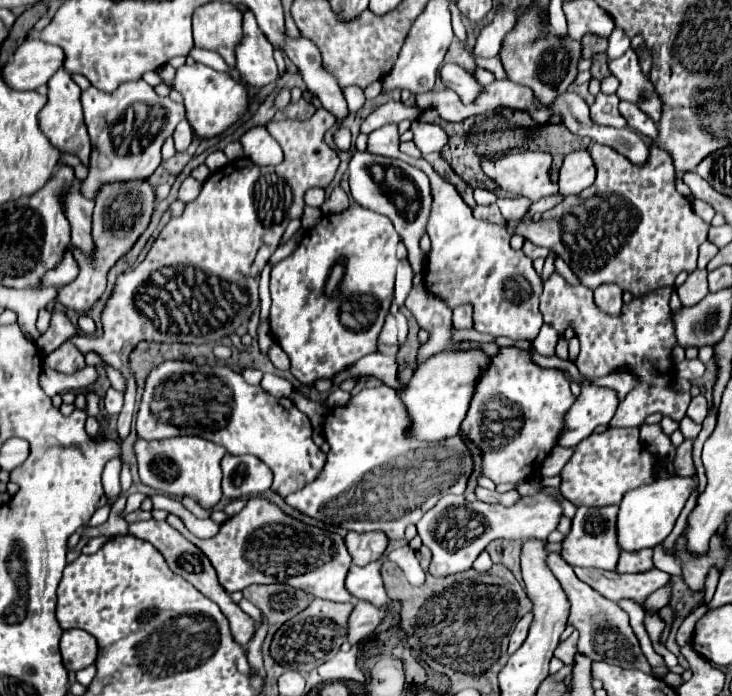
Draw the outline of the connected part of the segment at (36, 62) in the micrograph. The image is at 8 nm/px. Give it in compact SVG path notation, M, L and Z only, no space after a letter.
M33 38L17 48L13 62L3 68L3 76L15 90L37 90L59 68L63 68L63 48Z

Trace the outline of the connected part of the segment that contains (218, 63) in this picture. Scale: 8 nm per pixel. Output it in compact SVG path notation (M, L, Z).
M193 48L193 50L191 50L191 58L193 58L195 62L199 62L199 64L205 64L205 66L217 70L217 72L231 72L231 68L225 64L225 60L223 60L219 54L211 52L211 50Z

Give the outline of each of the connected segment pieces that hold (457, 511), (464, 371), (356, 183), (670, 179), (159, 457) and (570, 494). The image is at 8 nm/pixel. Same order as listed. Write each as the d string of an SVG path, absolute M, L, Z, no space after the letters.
M545 492L525 496L509 508L499 506L499 504L485 504L479 500L467 502L463 496L445 494L417 522L417 530L419 530L423 544L433 552L433 562L429 566L429 572L433 576L451 576L451 574L469 570L473 560L485 550L485 546L491 540L497 540L497 538L505 538L505 540L541 538L541 540L547 540L547 536L553 530L557 530L561 516L563 516L563 508L561 508L559 500L551 494L545 494Z
M449 346L447 350L433 354L425 362L421 362L405 392L399 394L413 422L411 436L419 440L445 440L455 436L459 432L459 424L467 414L471 392L475 392L475 384L479 382L479 376L483 376L487 364L489 356L483 350L461 350L455 346Z
M355 152L349 162L349 186L351 196L357 204L377 214L383 214L393 222L395 230L403 238L403 244L407 246L409 264L413 266L415 272L421 272L425 254L419 248L419 238L425 232L427 216L431 210L429 178L421 170L405 164L403 160L375 156L371 152Z
M591 144L589 152L597 166L595 184L577 196L567 196L557 208L545 212L539 222L533 222L531 218L509 220L507 228L511 228L511 234L519 234L535 246L545 246L553 250L571 266L581 284L589 286L591 290L601 284L613 282L633 296L643 296L661 286L673 286L677 274L683 270L693 272L697 268L697 248L707 240L709 226L693 212L691 202L677 192L677 176L671 156L651 146L647 164L635 166L627 158L619 156L615 150L601 144Z
M177 436L177 438L151 440L151 442L137 438L133 450L135 450L141 482L145 486L151 486L153 490L159 490L165 496L173 496L173 498L191 496L207 510L221 500L219 462L227 452L223 446L213 444L199 436Z
M607 428L603 434L591 434L587 440L575 446L571 460L561 470L561 494L573 502L575 506L609 506L619 504L625 492L635 490L639 486L651 484L657 480L657 462L659 458L653 456L643 442L639 440L639 428Z

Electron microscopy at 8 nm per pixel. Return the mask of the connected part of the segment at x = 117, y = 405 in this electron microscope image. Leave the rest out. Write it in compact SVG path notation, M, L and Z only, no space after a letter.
M109 388L107 394L105 394L105 410L107 410L107 414L117 416L121 412L121 406L123 406L123 392Z

